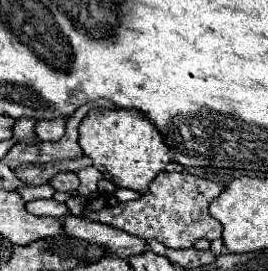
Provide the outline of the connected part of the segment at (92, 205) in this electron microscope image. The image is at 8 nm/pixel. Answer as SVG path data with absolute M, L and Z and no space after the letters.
M161 171L151 181L149 191L141 195L141 199L121 203L117 201L115 195L97 195L85 205L81 215L97 223L117 227L141 239L157 239L167 247L185 249L185 247L193 247L197 239L213 241L221 237L223 225L209 215L207 207L217 195L223 193L223 189L225 189L225 183L221 181L209 181L205 177L197 177L189 173Z

